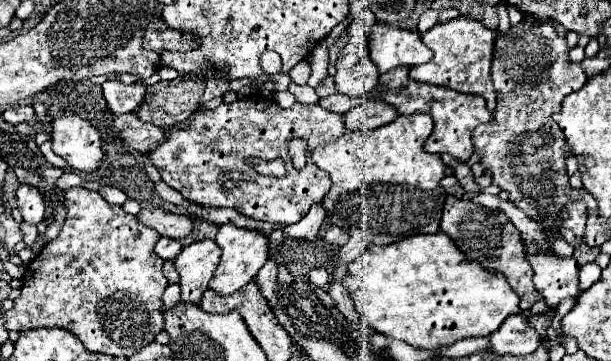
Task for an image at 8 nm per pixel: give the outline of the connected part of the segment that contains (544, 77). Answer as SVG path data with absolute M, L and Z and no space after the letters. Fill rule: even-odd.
M522 20L508 32L498 32L492 58L492 82L498 106L494 110L494 120L480 124L472 134L474 148L482 154L482 164L488 166L494 184L506 190L508 200L526 212L528 218L544 226L548 236L548 242L544 244L546 248L552 248L550 238L560 230L558 214L562 206L570 200L582 198L582 190L572 188L568 182L562 158L562 146L566 140L560 126L552 120L552 114L560 112L564 96L576 92L588 80L582 66L570 62L568 52L566 38L550 24L528 24ZM526 182L532 182L536 188L520 190Z

